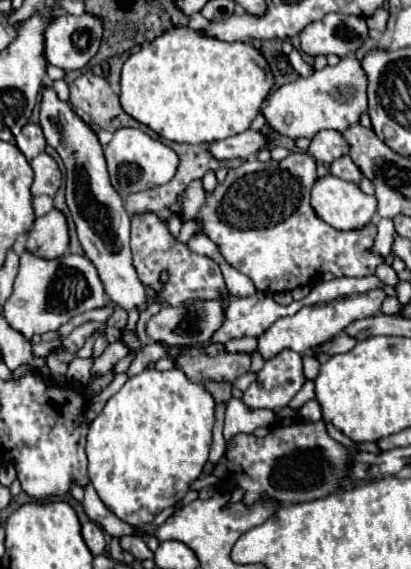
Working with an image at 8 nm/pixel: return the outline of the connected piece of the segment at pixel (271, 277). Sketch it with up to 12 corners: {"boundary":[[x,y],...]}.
{"boundary":[[244,160],[178,196],[258,292],[370,276],[376,224],[316,218],[316,160]]}

